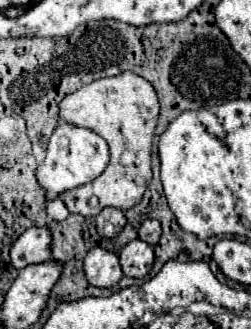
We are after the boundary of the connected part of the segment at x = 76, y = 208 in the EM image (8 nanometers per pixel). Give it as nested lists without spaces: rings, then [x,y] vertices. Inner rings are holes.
[[[122,72],[112,78],[94,80],[92,84],[68,94],[60,102],[60,122],[90,128],[110,146],[110,164],[94,182],[60,194],[60,200],[66,204],[68,212],[92,218],[106,206],[128,210],[142,198],[148,180],[152,178],[150,152],[158,114],[160,104],[156,90],[146,78],[134,72]]]

